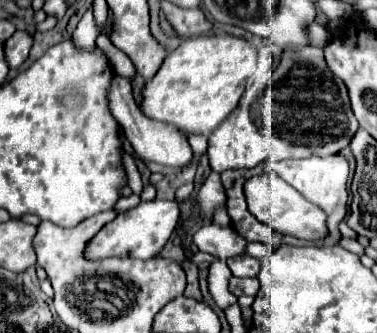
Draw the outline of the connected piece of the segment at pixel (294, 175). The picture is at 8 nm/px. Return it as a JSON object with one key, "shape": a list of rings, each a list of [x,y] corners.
{"shape":[[[309,156],[303,160],[281,160],[281,162],[265,162],[263,170],[271,170],[277,176],[281,176],[287,184],[291,184],[295,190],[299,190],[309,202],[317,204],[327,214],[327,236],[319,240],[317,244],[337,244],[339,240],[339,222],[345,218],[348,212],[349,191],[347,178],[349,178],[349,162],[341,156]]]}

